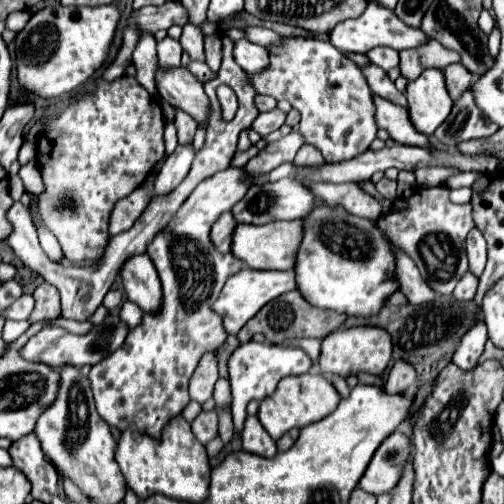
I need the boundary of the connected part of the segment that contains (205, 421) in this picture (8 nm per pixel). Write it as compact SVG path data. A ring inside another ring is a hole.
M201 412L195 418L195 422L191 424L191 428L193 428L195 438L201 444L207 444L207 442L211 442L219 434L219 418L217 418L215 412Z

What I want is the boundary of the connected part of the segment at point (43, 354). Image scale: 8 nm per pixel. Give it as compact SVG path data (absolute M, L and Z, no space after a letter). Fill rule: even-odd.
M109 312L105 322L103 324L97 324L93 326L93 330L85 336L77 336L77 334L69 334L65 328L59 328L59 326L49 326L49 328L43 328L39 334L35 334L21 350L23 358L25 360L33 360L33 362L43 362L51 368L61 368L61 366L75 366L75 368L81 368L81 366L93 366L97 362L101 362L105 356L109 356L111 352L115 352L117 348L123 346L123 340L127 338L129 334L129 326L115 314L115 312Z

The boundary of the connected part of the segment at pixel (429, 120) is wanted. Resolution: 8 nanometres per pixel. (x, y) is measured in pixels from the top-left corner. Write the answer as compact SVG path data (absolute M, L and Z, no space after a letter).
M425 70L417 80L407 84L405 96L409 100L411 122L427 136L445 122L453 108L441 70Z

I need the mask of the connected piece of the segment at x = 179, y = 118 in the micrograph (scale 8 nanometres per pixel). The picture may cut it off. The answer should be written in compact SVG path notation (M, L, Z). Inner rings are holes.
M177 110L175 126L177 126L179 144L191 144L193 136L195 136L195 120L189 114L185 114L183 110Z

